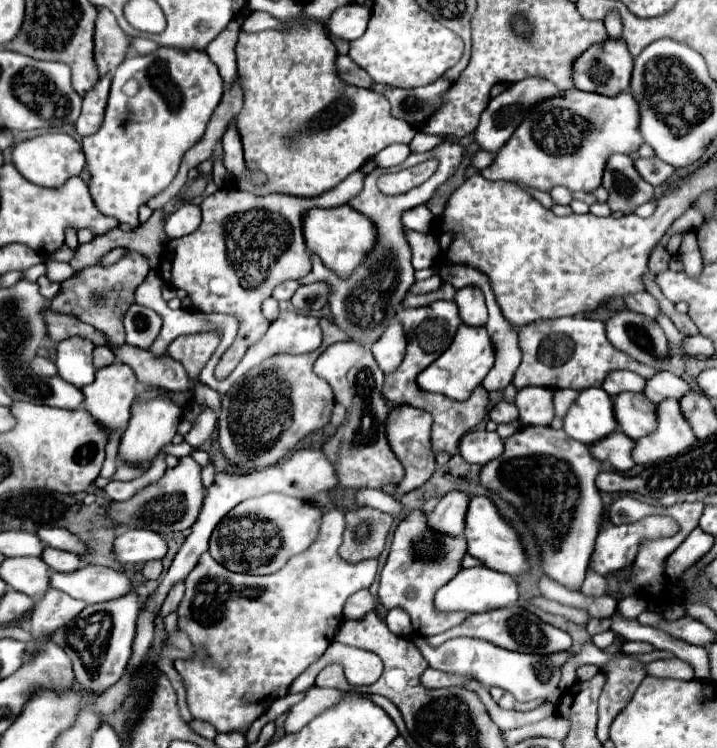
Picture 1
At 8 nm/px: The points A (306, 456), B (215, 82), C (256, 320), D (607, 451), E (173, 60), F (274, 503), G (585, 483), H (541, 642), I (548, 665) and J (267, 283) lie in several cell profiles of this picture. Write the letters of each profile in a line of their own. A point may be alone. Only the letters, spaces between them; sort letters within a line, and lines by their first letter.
A
B E
C J
D
F
G
H
I

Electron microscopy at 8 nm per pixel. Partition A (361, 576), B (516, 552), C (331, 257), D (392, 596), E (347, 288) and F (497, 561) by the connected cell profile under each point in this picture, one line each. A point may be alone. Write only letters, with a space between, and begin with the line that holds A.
A
B F
C
D
E

